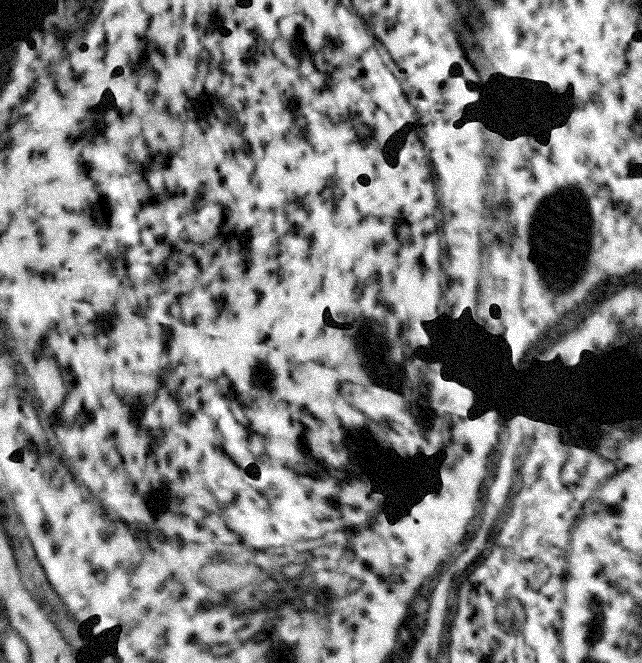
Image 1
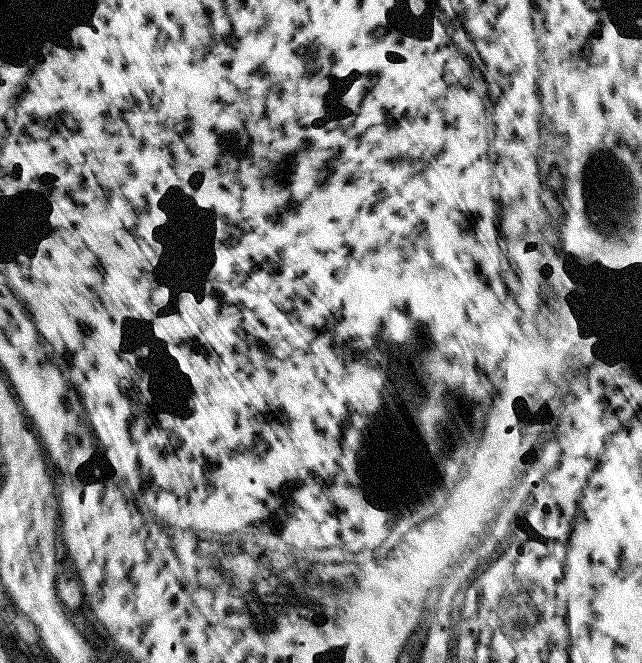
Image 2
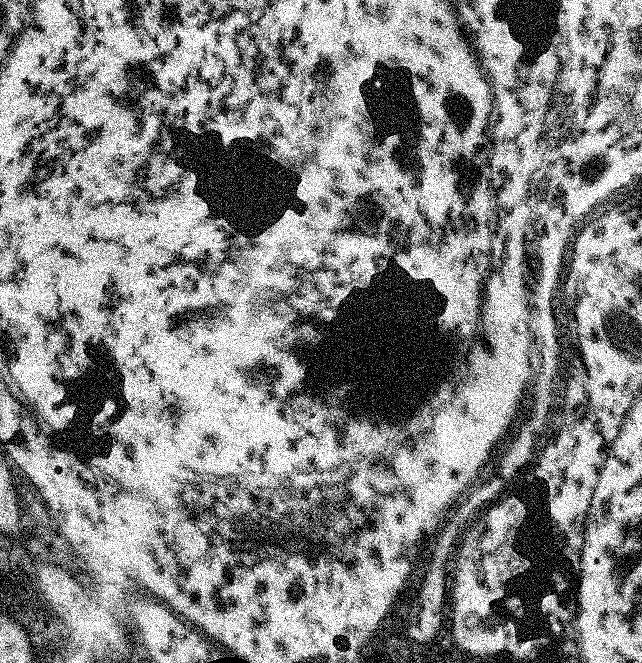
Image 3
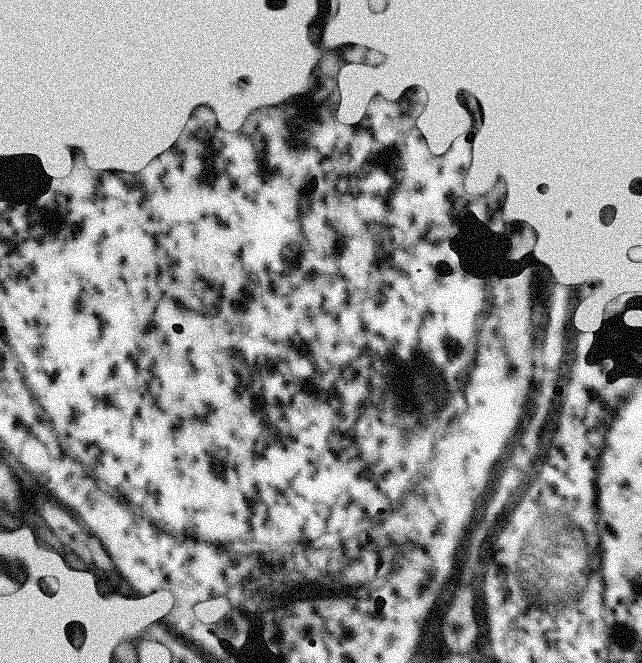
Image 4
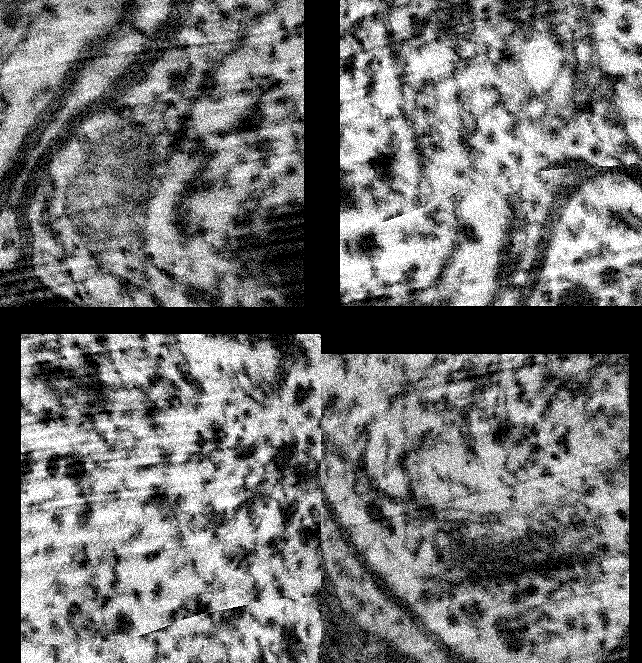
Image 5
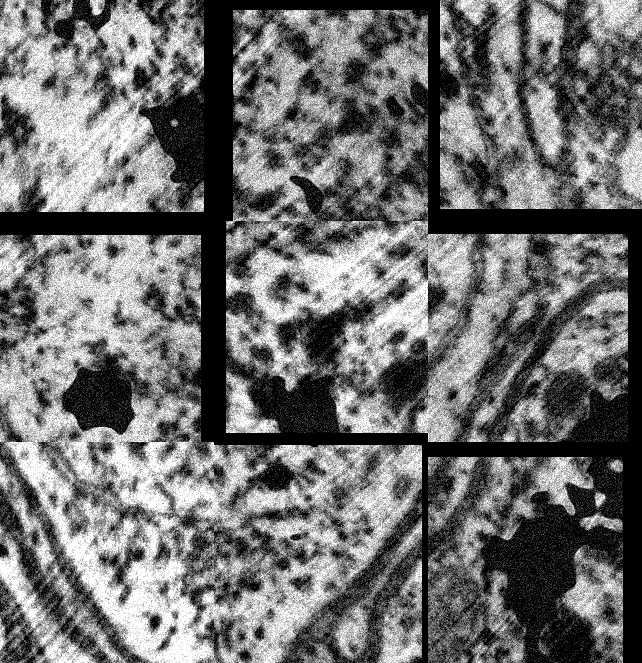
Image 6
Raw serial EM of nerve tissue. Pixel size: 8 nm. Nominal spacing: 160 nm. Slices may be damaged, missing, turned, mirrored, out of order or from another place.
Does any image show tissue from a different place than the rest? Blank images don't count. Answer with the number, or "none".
none

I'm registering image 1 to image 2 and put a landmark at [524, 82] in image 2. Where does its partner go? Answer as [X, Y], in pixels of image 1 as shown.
[470, 129]

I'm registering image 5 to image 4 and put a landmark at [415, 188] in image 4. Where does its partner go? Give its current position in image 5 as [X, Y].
[356, 139]

